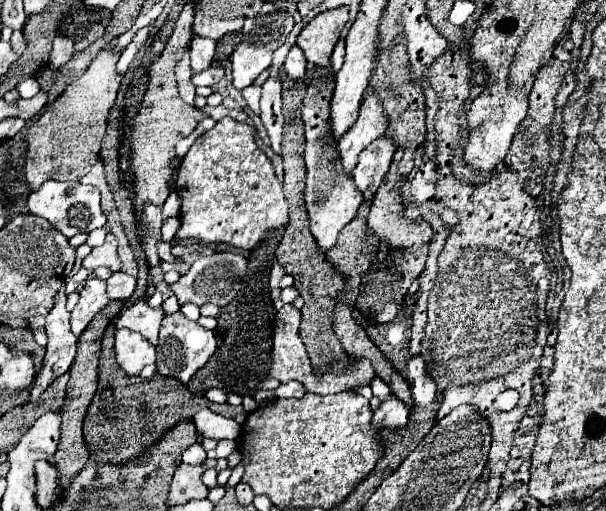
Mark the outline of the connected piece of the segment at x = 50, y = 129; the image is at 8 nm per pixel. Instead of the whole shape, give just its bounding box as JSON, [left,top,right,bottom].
[25,45,119,191]

